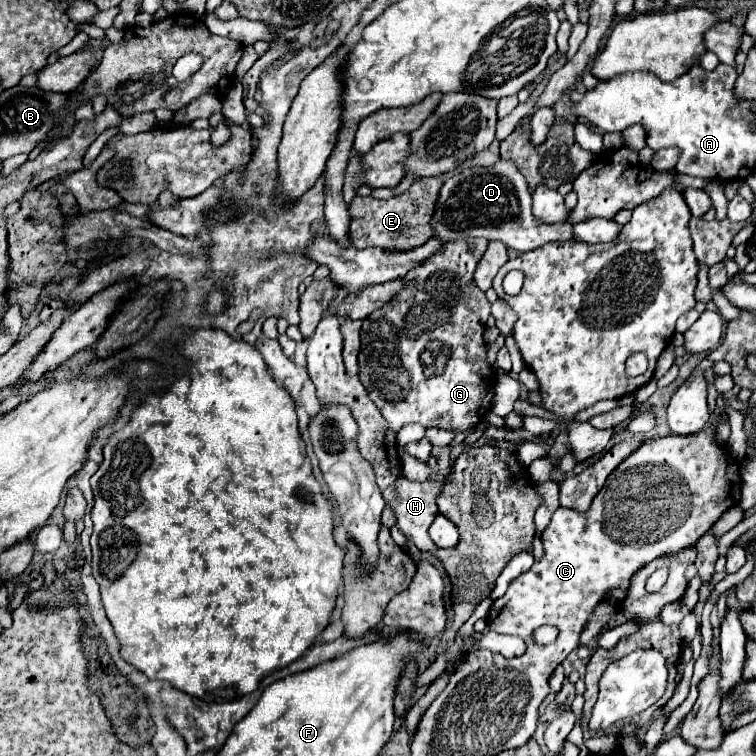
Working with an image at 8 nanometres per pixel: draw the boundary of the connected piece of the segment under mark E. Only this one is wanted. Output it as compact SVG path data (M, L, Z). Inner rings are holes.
M446 174L434 178L420 178L402 196L390 200L376 200L372 196L366 198L354 196L354 200L348 206L350 214L348 238L352 246L356 248L382 246L388 250L408 250L430 240L432 232L428 232L428 220L432 218L432 206L436 206L440 184L444 184L446 178L448 178ZM350 210L362 210L362 212L350 212Z

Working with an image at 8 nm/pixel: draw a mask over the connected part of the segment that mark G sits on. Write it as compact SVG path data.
M458 240L458 242L452 242L452 244L442 244L436 254L432 254L426 262L418 264L416 268L412 268L410 272L406 272L402 276L404 288L384 308L378 308L364 318L362 328L360 328L362 346L360 346L360 354L358 354L358 362L360 362L360 374L358 376L360 376L360 382L364 384L364 388L368 390L370 400L378 406L378 410L386 418L390 430L398 432L404 424L418 422L424 428L444 428L444 430L450 430L450 432L468 432L490 410L490 402L492 402L492 396L494 396L494 382L498 378L494 368L486 362L486 342L482 338L484 328L486 328L486 320L490 318L490 302L486 300L484 292L474 284L474 270L476 270L476 264L480 262L480 258L486 252L486 246L488 246L488 240Z

